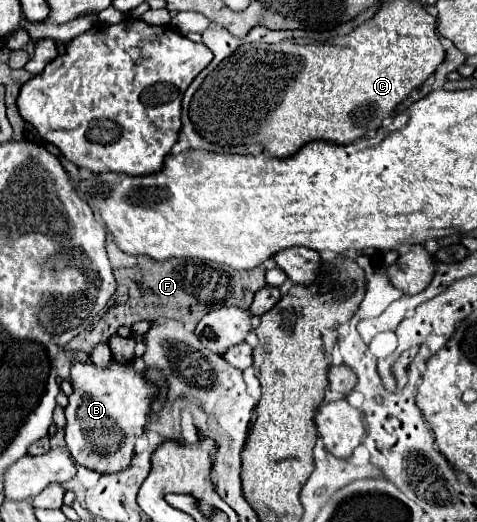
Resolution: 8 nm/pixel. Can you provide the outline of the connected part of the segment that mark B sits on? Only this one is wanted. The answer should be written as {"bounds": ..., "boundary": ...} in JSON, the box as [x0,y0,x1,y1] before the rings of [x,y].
{"bounds":[66,359,158,473],"boundary":[[[90,359],[86,361],[72,361],[70,363],[70,383],[72,395],[68,397],[66,405],[66,445],[74,463],[98,471],[98,473],[118,473],[126,469],[134,455],[134,441],[144,435],[144,425],[148,423],[148,413],[152,403],[158,397],[158,385],[146,379],[144,373],[136,371],[132,361],[118,363],[112,359],[112,365],[98,367]]]}

